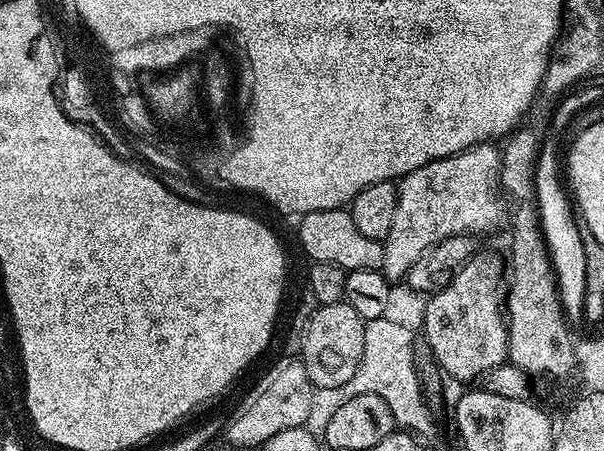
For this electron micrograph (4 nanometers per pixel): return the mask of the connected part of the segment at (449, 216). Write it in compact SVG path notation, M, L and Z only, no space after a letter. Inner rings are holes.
M485 143L482 145L475 145L461 153L455 153L449 157L443 157L437 161L428 161L422 167L418 167L414 171L410 171L405 177L399 178L398 181L398 207L394 207L394 219L390 226L390 235L386 235L384 243L384 258L382 259L382 267L380 272L389 283L400 283L407 278L410 267L414 267L414 263L418 263L418 259L422 259L422 255L430 247L434 247L438 243L442 243L442 239L447 237L458 237L461 235L477 235L476 233L488 233L500 221L500 216L504 213L504 205L500 202L502 198L502 186L500 183L500 170L502 168L502 153L499 148L495 149L495 144Z

